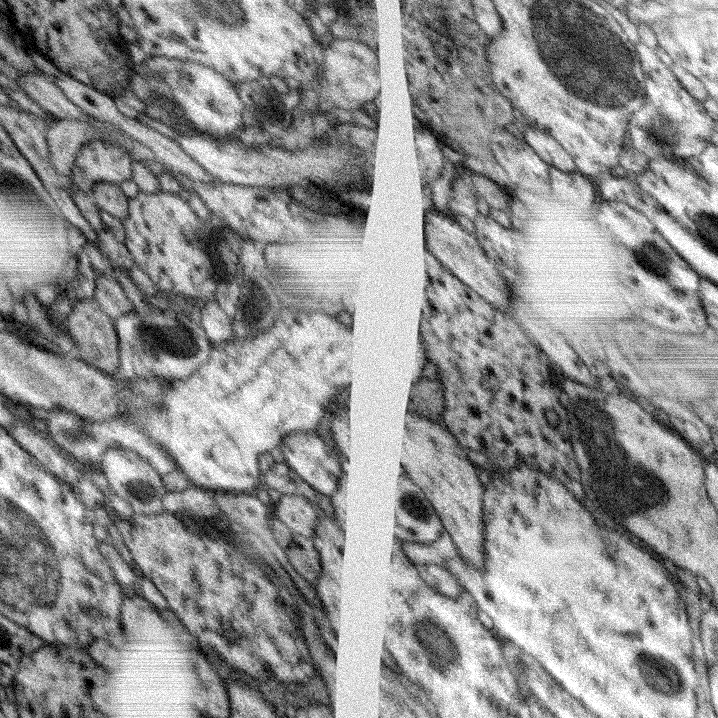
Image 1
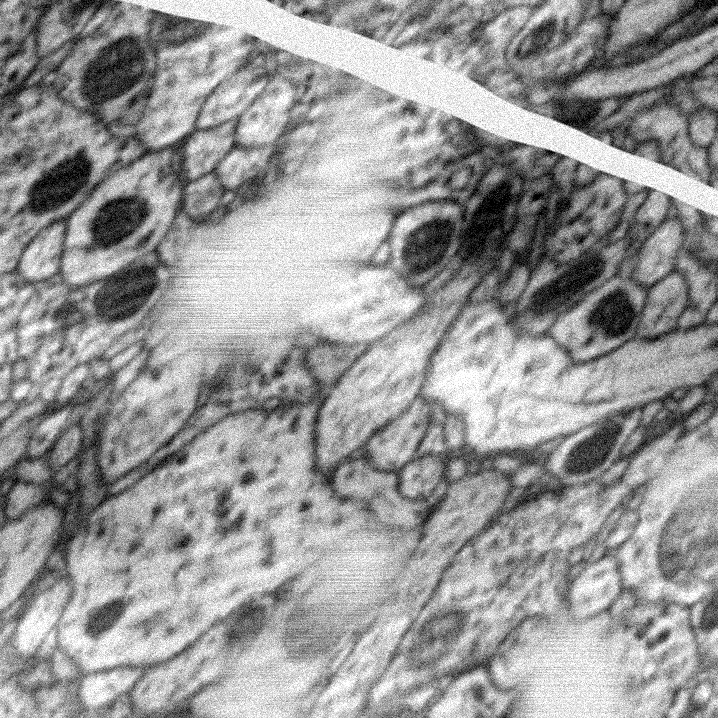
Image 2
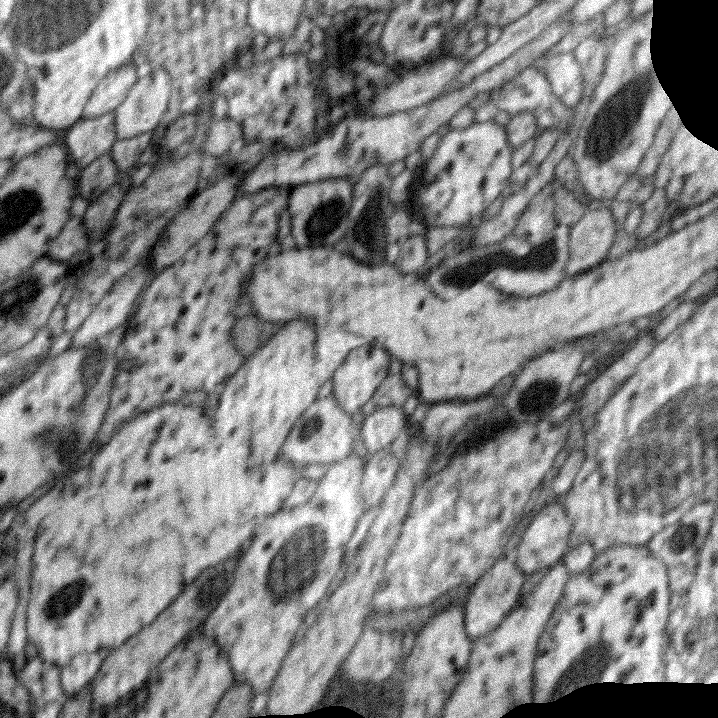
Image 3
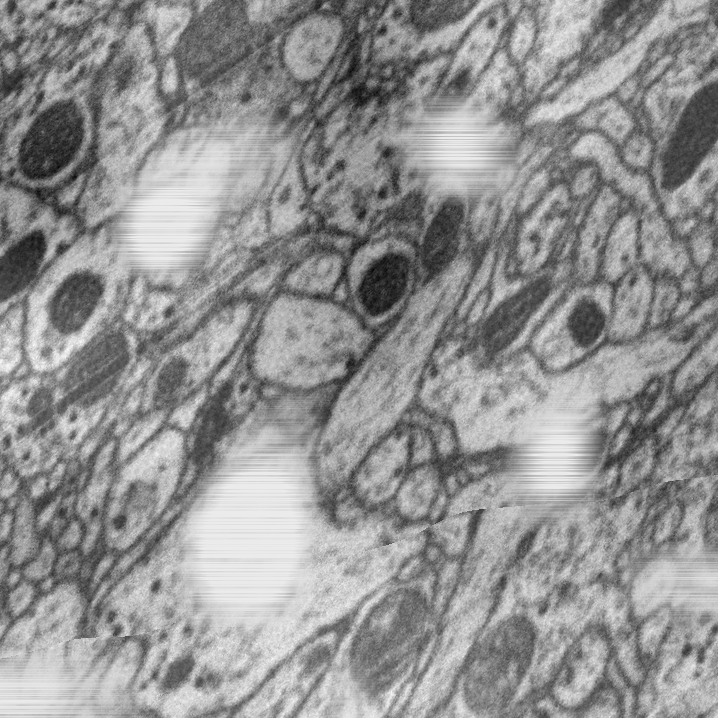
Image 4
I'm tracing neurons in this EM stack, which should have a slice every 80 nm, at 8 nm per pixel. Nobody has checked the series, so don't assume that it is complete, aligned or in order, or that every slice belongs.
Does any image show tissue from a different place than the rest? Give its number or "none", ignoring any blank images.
none

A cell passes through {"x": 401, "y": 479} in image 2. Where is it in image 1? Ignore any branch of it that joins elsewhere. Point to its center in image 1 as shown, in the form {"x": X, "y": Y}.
{"x": 300, "y": 518}

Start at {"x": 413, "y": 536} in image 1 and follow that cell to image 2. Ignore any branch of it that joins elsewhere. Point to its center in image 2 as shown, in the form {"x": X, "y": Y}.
{"x": 361, "y": 481}

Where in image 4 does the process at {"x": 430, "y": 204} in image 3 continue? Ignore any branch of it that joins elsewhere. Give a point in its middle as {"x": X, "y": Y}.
{"x": 537, "y": 233}

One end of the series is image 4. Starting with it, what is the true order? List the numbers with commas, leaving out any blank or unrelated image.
4, 2, 3, 1

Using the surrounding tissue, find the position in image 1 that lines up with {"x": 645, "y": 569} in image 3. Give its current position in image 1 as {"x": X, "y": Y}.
{"x": 39, "y": 665}

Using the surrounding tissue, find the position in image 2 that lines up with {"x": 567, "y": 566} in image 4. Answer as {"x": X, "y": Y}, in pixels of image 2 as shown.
{"x": 517, "y": 557}

